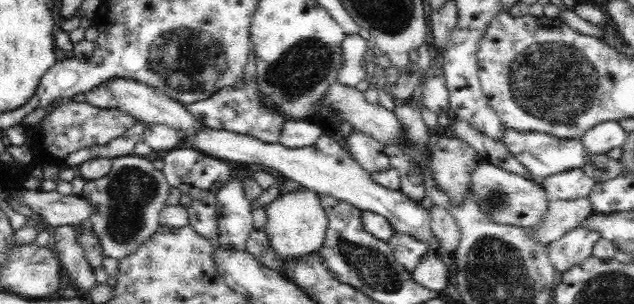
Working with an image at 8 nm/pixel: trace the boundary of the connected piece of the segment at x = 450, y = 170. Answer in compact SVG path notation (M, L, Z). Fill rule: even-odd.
M456 136L439 138L428 151L433 181L449 195L449 202L458 207L470 189L472 170L482 161L480 154Z

